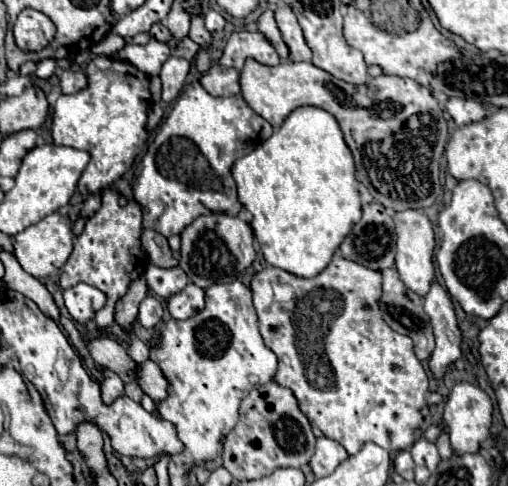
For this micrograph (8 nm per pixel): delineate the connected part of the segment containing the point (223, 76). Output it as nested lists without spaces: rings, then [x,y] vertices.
[[[214,65],[200,77],[200,85],[214,97],[228,97],[228,95],[238,95],[240,93],[240,83],[238,83],[238,71]]]

